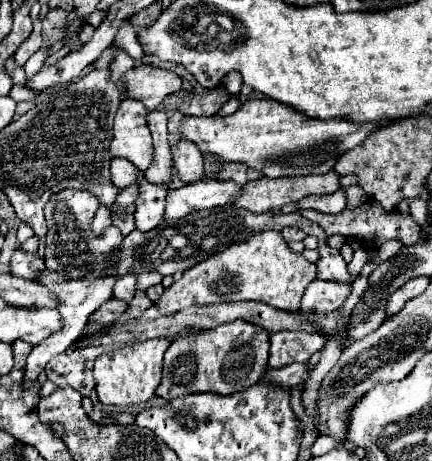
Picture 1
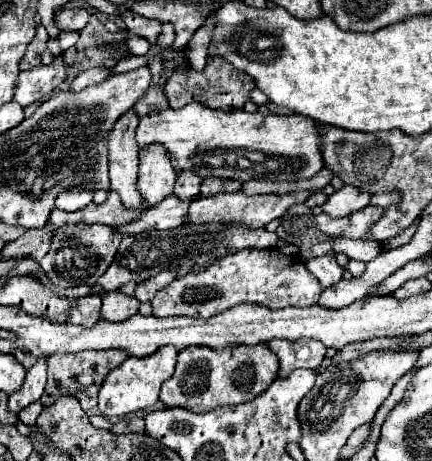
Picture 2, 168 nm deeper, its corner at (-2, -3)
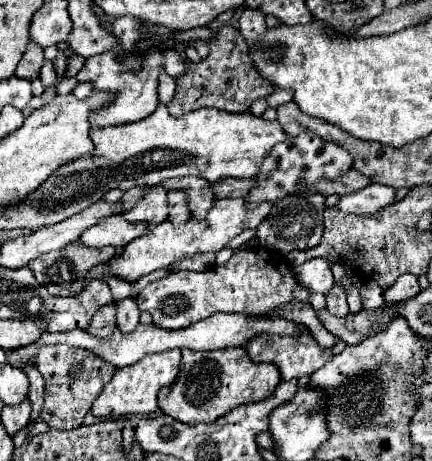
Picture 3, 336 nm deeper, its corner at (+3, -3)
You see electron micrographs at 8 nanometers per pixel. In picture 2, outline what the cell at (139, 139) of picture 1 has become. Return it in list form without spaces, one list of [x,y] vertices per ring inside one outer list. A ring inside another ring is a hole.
[[[151,145],[147,149],[139,151],[139,195],[145,203],[145,207],[153,207],[165,197],[173,195],[173,185],[177,179],[177,173],[165,153],[165,149],[159,145]]]

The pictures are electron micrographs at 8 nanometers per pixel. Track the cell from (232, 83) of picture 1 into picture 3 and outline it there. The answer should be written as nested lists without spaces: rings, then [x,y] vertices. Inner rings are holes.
[[[276,89],[268,99],[268,107],[274,107],[274,109],[278,109],[280,105],[284,105],[284,103],[288,103],[288,101],[292,101],[292,91],[282,91],[282,89]]]

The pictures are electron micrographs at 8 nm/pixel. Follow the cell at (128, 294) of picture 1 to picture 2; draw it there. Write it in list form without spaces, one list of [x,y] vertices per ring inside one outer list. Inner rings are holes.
[[[119,291],[105,293],[101,315],[107,321],[125,321],[139,311],[139,301],[133,295],[121,295]]]

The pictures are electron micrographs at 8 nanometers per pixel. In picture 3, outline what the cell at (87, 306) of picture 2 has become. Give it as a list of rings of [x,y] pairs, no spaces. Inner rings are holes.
[[[104,305],[104,307],[100,307],[100,309],[94,313],[94,317],[92,317],[92,321],[90,321],[90,325],[88,325],[86,331],[88,331],[90,335],[108,339],[108,335],[112,335],[114,327],[116,327],[114,307],[112,307],[112,305]]]

